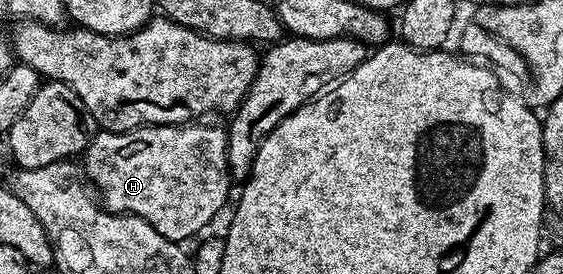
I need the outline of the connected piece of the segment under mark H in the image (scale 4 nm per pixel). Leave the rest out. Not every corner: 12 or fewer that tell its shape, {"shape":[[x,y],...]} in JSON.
{"shape":[[226,127],[99,130],[101,206],[186,241],[232,186]]}

